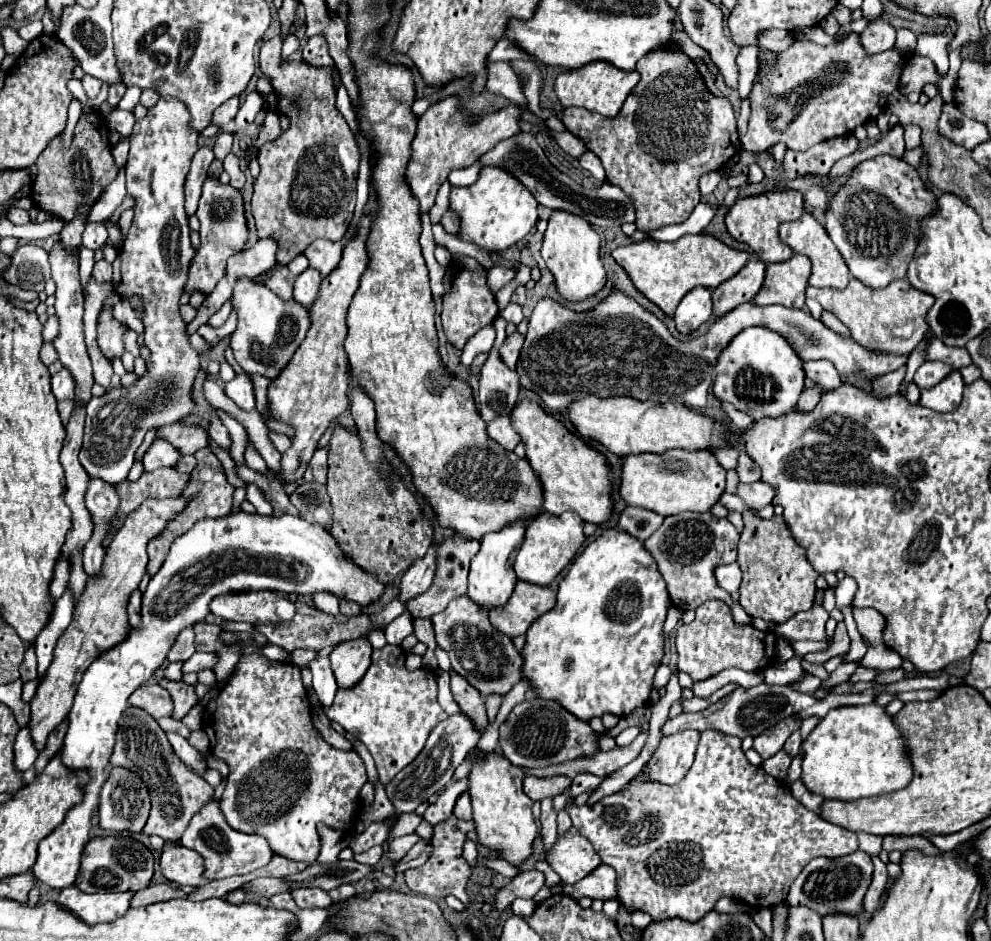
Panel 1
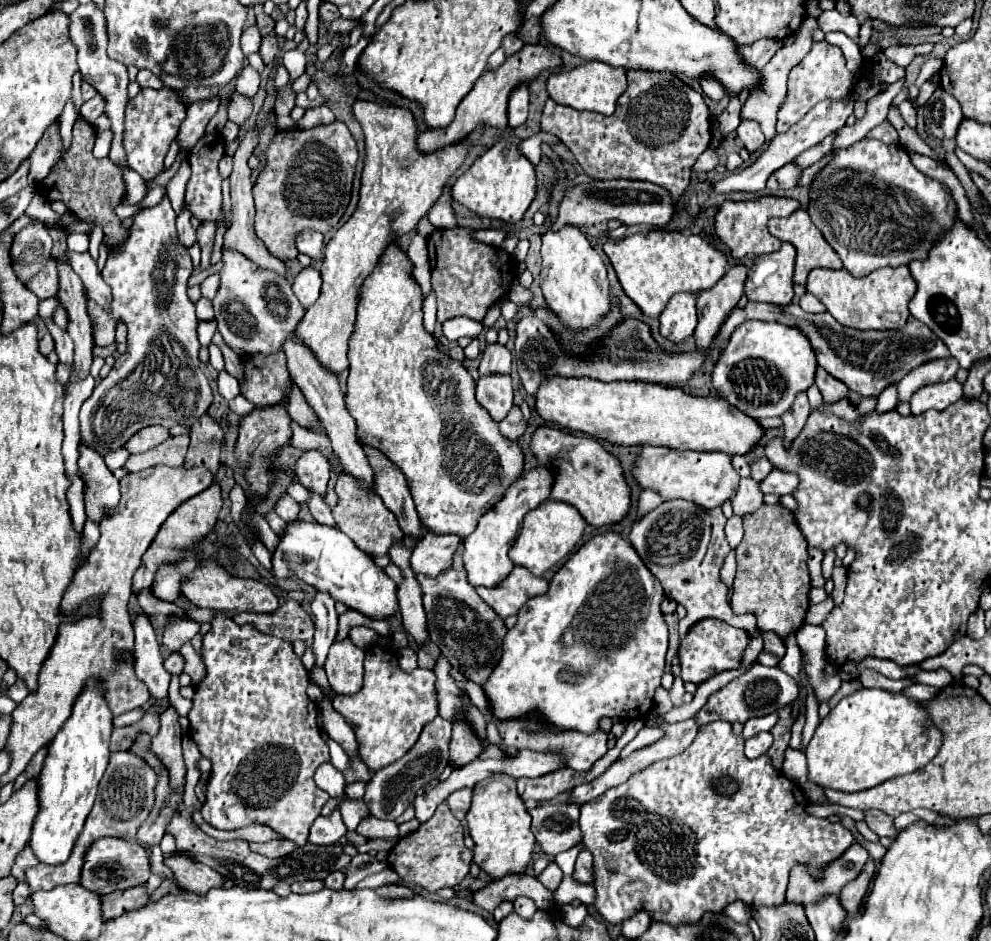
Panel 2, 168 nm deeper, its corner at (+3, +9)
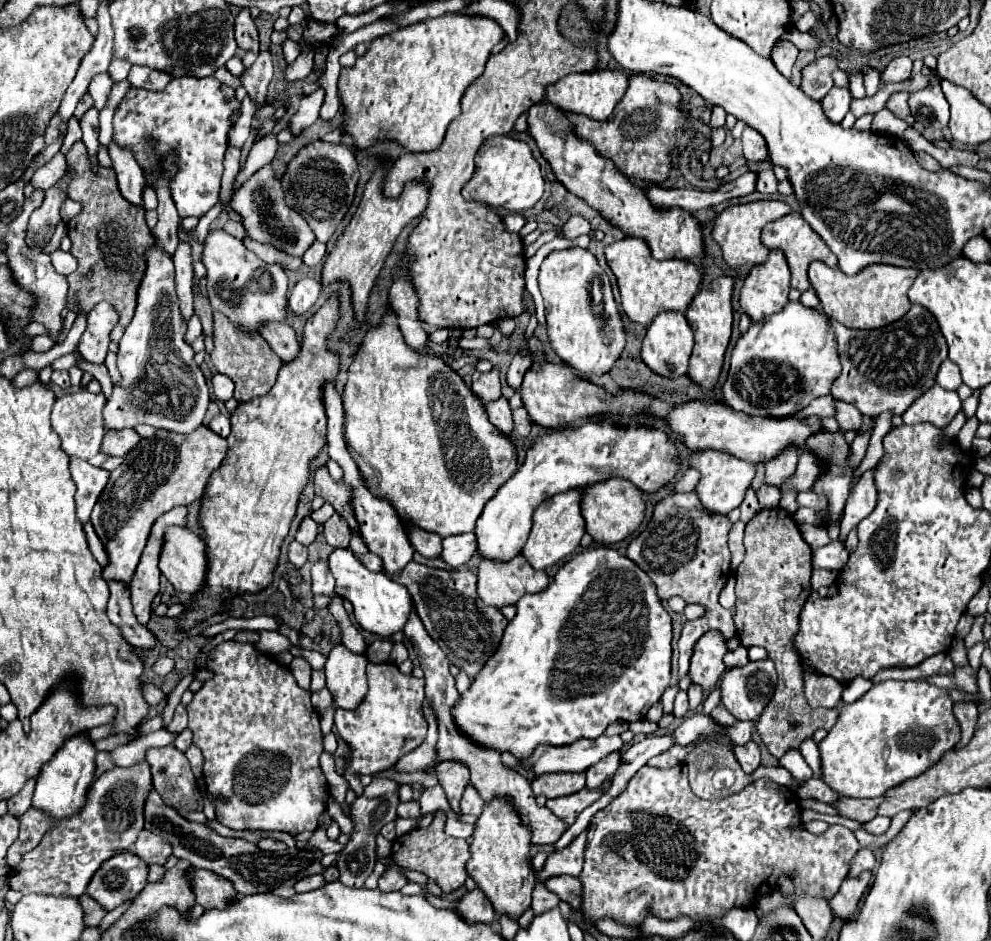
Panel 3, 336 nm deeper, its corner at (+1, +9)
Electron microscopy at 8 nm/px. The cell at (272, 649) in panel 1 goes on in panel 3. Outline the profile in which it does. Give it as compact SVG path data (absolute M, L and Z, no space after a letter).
M318 560L312 566L312 592L322 596L334 594L334 576L326 568L326 560Z

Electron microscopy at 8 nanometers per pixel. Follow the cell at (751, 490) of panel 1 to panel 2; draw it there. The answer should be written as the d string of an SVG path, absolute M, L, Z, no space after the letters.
M772 470L762 482L760 488L764 494L792 494L798 488L798 476L794 472L784 472L784 470Z

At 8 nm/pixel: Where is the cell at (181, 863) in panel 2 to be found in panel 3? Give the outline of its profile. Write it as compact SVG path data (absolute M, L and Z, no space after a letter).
M190 868L188 878L192 884L192 892L196 896L196 904L200 904L206 910L224 908L226 900L232 900L234 896L238 896L238 892L230 884L230 880L226 880L220 874L214 874L210 870Z

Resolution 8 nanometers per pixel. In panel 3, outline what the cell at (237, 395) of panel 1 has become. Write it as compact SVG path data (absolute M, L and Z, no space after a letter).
M216 374L212 378L212 390L214 390L214 396L218 400L226 402L226 400L230 400L234 396L234 382L224 374Z

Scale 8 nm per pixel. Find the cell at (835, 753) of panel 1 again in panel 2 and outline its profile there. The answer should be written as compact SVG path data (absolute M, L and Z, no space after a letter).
M862 688L838 702L834 710L820 722L810 744L806 746L808 780L838 792L860 792L874 788L890 778L916 772L928 764L942 746L942 732L932 724L928 710L922 702L908 698L904 692L888 692L878 688Z

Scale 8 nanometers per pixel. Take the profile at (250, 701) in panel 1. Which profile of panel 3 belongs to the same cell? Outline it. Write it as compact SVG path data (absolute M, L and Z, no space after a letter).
M226 640L218 646L214 646L212 650L208 650L208 652L200 652L196 656L196 666L204 668L204 670L210 670L214 674L210 680L204 682L204 686L198 692L194 692L194 698L186 708L188 708L188 718L190 718L188 728L194 734L192 742L202 750L204 760L206 760L204 762L206 790L208 790L210 796L218 798L218 802L214 804L216 820L220 824L228 826L228 828L234 828L234 830L282 830L282 832L288 832L290 836L296 836L304 830L316 830L318 828L318 816L326 810L328 788L326 788L326 778L324 778L322 768L320 768L320 754L324 752L320 720L318 720L316 710L310 704L310 692L300 688L294 674L288 668L284 668L276 658L270 658L268 654L260 652L254 644L248 644L248 642L242 644L242 642L236 642L236 640Z

